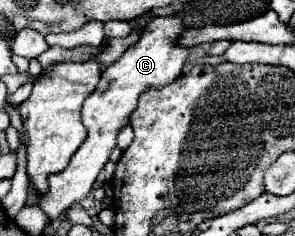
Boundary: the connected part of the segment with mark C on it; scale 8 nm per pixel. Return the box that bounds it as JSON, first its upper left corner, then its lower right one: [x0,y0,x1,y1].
[38,16,192,220]

